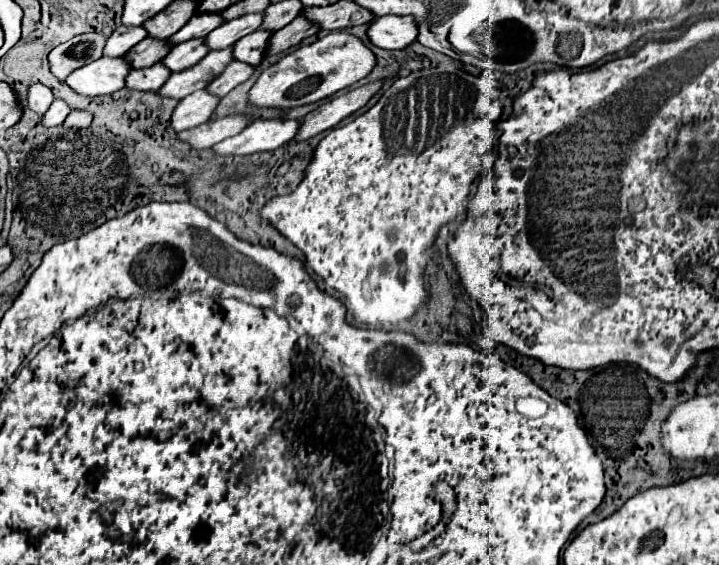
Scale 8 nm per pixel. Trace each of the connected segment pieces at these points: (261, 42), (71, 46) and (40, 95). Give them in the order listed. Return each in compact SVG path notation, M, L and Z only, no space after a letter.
M257 30L257 32L241 38L241 40L233 46L233 50L235 50L235 60L247 62L247 64L251 64L251 66L259 66L261 60L265 58L265 52L267 52L271 34L273 34L273 32L269 32L269 30Z
M81 34L71 38L65 44L59 44L49 54L51 72L65 80L73 70L85 66L85 62L95 62L103 56L103 42L107 40L105 34Z
M33 84L31 88L29 88L29 108L33 110L33 112L37 112L37 114L45 114L47 110L49 110L49 106L51 106L51 102L55 100L55 96L53 96L53 92L51 92L51 88L47 88L47 86L43 86L43 84Z

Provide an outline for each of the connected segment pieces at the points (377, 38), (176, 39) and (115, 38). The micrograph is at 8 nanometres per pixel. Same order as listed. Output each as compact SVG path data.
M381 16L373 20L369 38L385 50L403 50L417 40L417 22L411 16Z
M195 14L175 36L169 38L171 44L179 44L191 38L201 38L203 34L209 34L215 30L215 26L221 26L225 18L221 14Z
M119 26L105 44L105 56L123 56L145 38L147 30L143 30L143 26Z

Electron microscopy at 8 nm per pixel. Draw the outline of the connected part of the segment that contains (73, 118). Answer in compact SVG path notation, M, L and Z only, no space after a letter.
M73 110L67 116L67 120L65 120L63 126L67 126L67 128L85 128L91 120L93 120L91 112L87 112L87 110Z

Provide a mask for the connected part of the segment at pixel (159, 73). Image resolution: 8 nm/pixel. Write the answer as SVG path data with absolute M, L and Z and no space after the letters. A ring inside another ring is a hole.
M157 62L149 68L133 70L127 76L127 88L133 88L133 90L159 90L159 86L163 86L163 82L167 82L169 76L171 76L171 70L167 70L167 66L161 66Z

